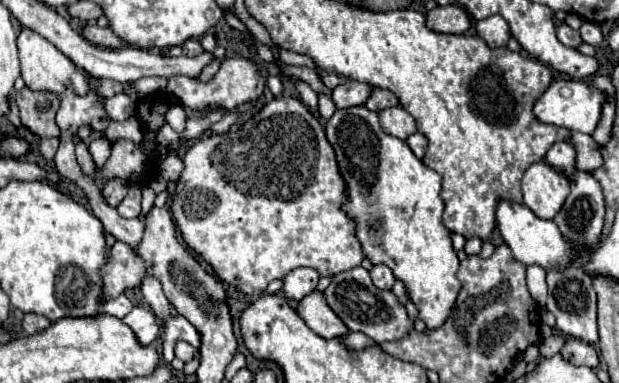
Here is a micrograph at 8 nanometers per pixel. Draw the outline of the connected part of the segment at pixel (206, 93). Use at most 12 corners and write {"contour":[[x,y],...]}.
{"contour":[[237,56],[209,82],[171,76],[171,100],[201,112],[259,98],[261,70]]}

